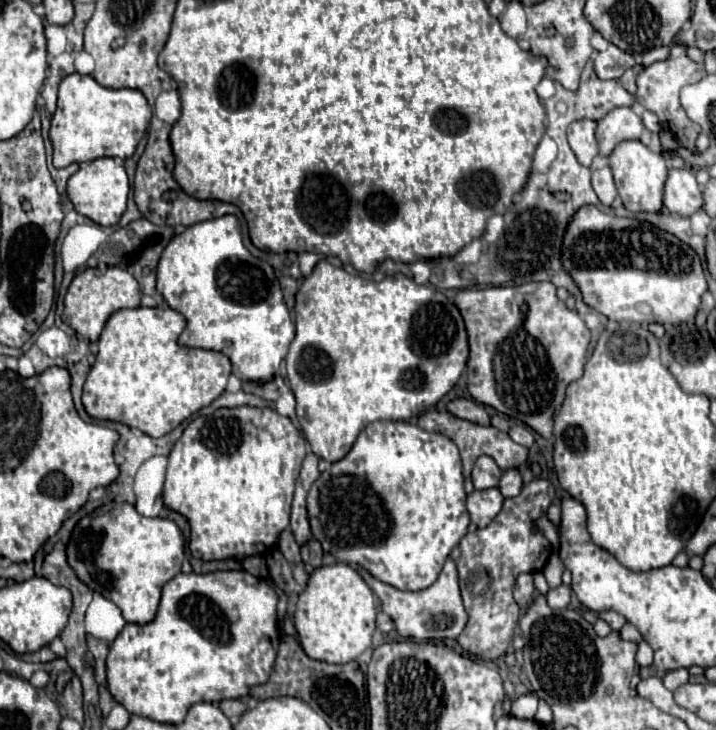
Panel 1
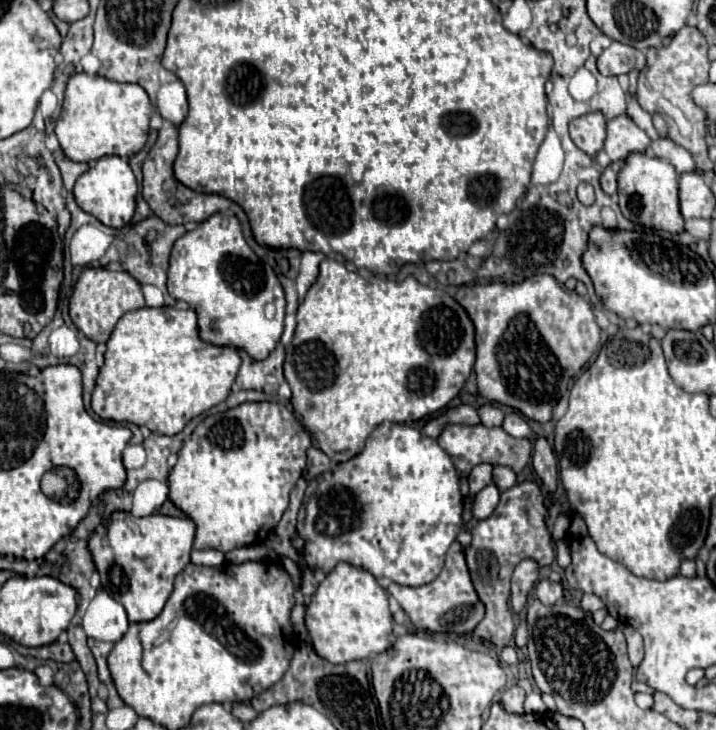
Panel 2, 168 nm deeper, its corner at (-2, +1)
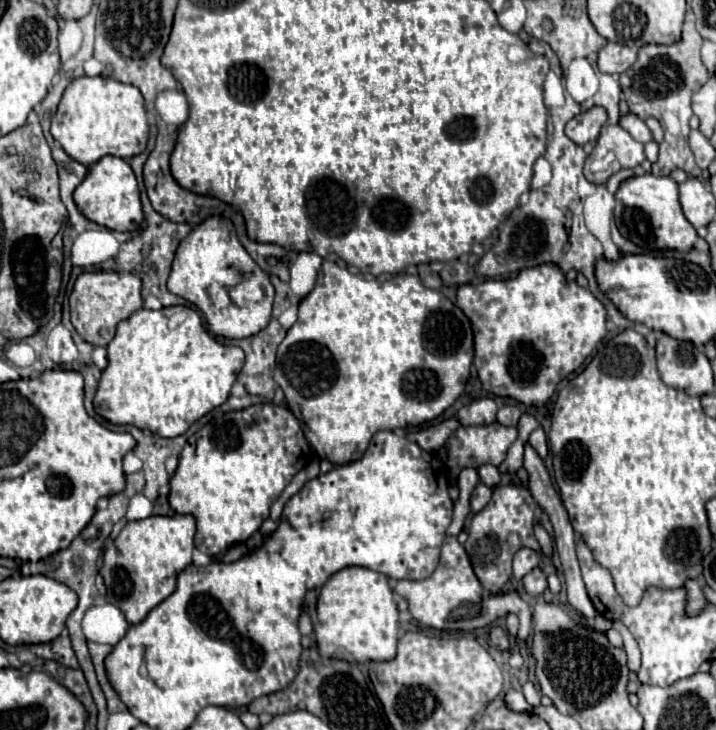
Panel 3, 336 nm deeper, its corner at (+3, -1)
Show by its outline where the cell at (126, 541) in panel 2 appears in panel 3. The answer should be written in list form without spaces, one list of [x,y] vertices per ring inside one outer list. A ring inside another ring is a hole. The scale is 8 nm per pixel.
[[[150,516],[128,522],[114,544],[106,548],[100,568],[108,588],[106,600],[124,612],[128,624],[142,622],[154,606],[174,592],[178,574],[192,564],[194,532],[196,520],[192,516]]]

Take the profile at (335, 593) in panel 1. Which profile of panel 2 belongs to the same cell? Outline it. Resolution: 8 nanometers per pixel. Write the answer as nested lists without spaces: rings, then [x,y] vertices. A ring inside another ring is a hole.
[[[341,562],[325,576],[311,596],[311,602],[305,608],[305,626],[315,652],[331,664],[371,658],[385,652],[391,642],[393,618],[387,592],[377,584],[377,578],[371,572]]]

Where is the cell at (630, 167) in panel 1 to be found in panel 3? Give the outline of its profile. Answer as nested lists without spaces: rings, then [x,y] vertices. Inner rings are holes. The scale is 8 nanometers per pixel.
[[[634,176],[616,192],[614,218],[620,234],[642,250],[680,250],[690,252],[698,238],[694,226],[682,214],[678,202],[678,184],[670,176]]]

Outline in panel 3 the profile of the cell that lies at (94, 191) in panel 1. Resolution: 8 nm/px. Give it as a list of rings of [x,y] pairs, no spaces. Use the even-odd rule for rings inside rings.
[[[104,156],[102,160],[98,160],[90,168],[84,182],[74,190],[74,200],[88,220],[116,232],[132,232],[140,228],[140,224],[144,222],[140,188],[138,188],[136,176],[130,164],[118,156]]]

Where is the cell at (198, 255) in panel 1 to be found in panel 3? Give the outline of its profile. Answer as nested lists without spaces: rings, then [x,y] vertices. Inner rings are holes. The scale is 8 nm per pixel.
[[[224,216],[206,218],[178,246],[168,290],[196,304],[206,316],[212,334],[224,338],[248,338],[260,332],[272,316],[274,286],[240,244],[234,224]]]

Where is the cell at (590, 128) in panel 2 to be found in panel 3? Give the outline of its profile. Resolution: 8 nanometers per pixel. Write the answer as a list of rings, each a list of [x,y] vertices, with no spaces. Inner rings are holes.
[[[594,106],[586,112],[576,114],[568,124],[566,124],[566,136],[574,140],[576,144],[584,146],[586,142],[598,138],[600,128],[606,122],[606,110],[602,106]]]

